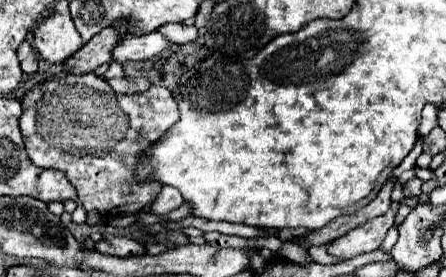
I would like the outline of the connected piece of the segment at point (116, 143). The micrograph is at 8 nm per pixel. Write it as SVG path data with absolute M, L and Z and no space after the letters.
M95 73L89 75L67 75L61 79L51 79L29 89L23 99L21 113L21 135L29 159L39 167L59 169L67 175L71 185L77 189L81 205L91 211L97 209L103 215L123 215L139 213L147 203L153 203L161 191L159 181L137 181L135 169L141 161L145 149L159 141L171 125L179 121L179 107L173 93L165 87L151 87L143 93L123 95L115 93L105 79Z

